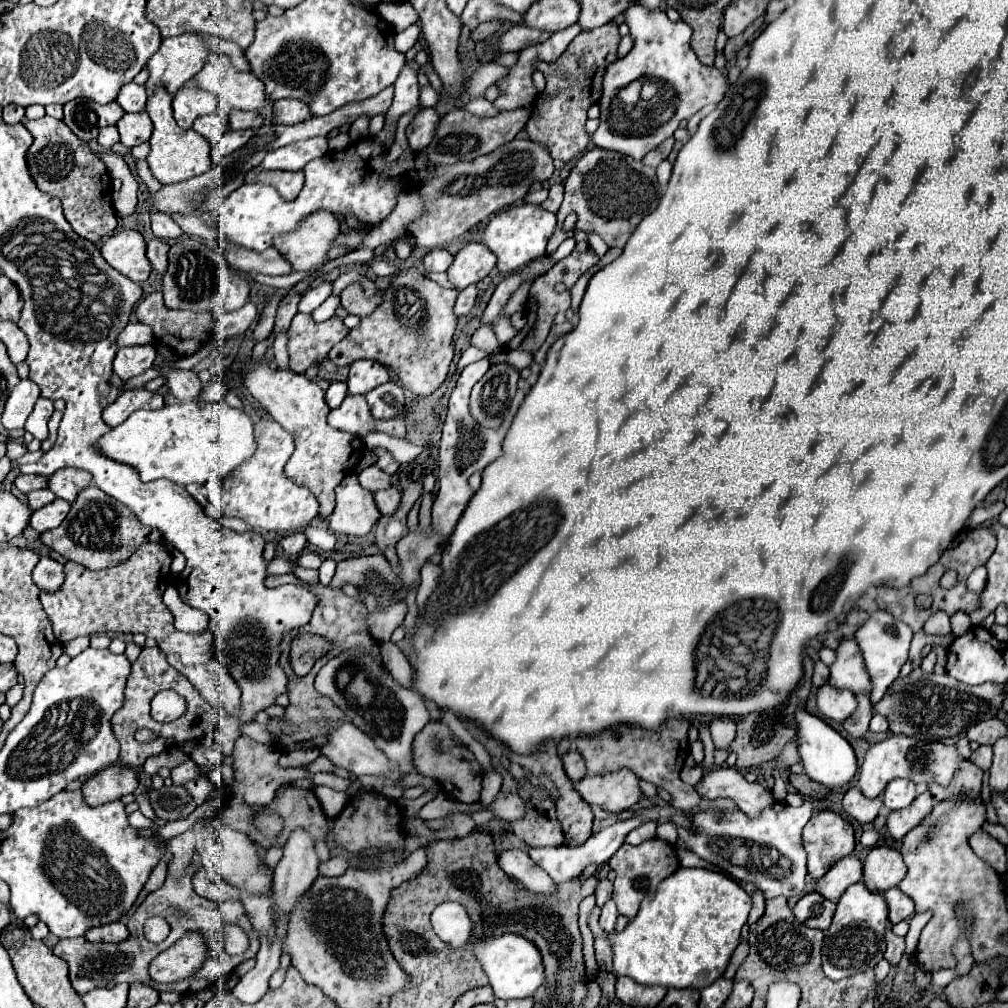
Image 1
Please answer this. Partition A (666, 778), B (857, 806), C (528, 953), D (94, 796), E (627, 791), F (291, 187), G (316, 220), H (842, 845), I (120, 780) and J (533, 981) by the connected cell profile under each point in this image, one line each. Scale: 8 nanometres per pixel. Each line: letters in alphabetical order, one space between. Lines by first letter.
A
B
C J
D I
E
F
G
H

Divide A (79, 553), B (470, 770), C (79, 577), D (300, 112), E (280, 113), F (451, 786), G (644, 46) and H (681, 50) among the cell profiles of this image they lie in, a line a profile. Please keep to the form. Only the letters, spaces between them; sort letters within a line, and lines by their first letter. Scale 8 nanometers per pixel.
A
B F
C
D E
G H

